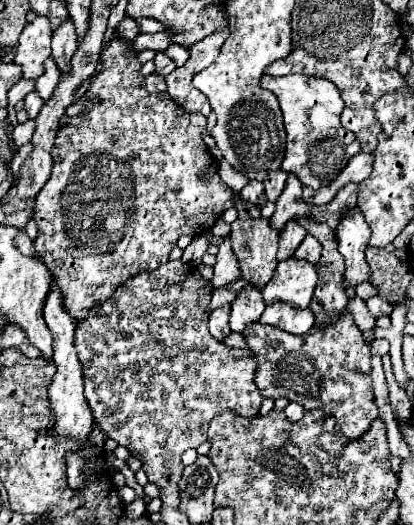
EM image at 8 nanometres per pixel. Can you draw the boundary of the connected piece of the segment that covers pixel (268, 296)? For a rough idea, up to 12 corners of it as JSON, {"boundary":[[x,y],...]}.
{"boundary":[[289,258],[261,290],[265,302],[307,308],[313,264]]}

